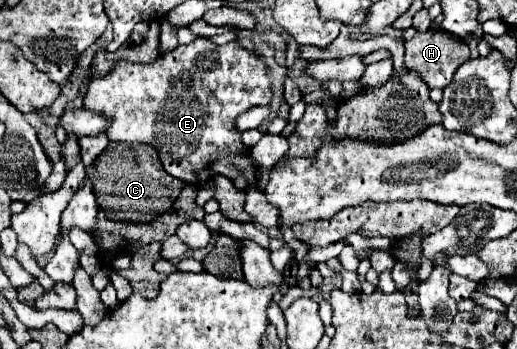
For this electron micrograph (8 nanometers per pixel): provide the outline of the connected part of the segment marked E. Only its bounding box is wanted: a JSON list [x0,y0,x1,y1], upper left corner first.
[85,38,277,228]

